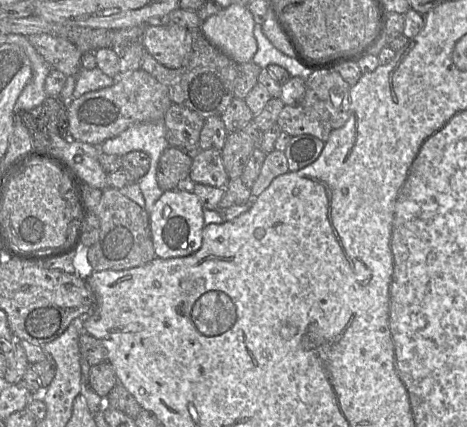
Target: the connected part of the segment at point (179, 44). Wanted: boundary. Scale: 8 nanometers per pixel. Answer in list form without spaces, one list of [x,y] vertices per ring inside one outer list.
[[[146,24],[140,41],[145,50],[167,68],[180,68],[190,60],[191,37],[186,28]]]

